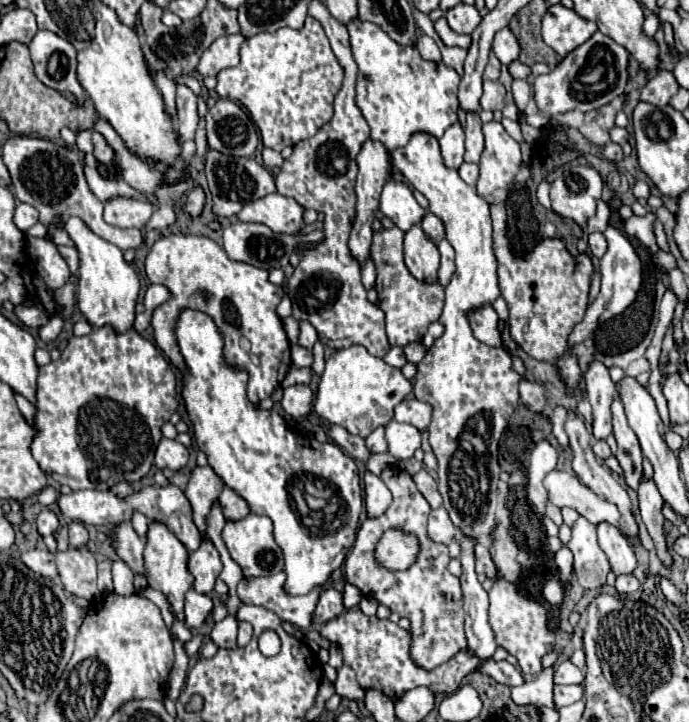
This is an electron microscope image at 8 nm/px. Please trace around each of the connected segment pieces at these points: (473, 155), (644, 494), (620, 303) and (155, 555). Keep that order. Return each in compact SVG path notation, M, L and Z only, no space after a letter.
M466 115L466 163L480 163L480 155L484 151L484 135L482 123L478 115Z
M642 477L636 493L638 493L638 507L640 507L642 521L648 527L648 533L652 535L652 539L656 543L658 557L662 559L664 565L670 565L672 561L670 561L670 553L668 553L668 547L666 547L664 529L662 529L662 525L664 525L664 515L662 515L664 499L662 499L654 479Z
M608 227L604 231L604 235L606 235L606 241L608 241L608 251L600 259L602 287L600 287L598 297L588 305L584 319L574 327L574 331L570 335L570 347L584 341L596 329L596 325L600 325L602 321L622 313L636 299L636 293L640 289L640 283L642 283L642 263L640 263L640 259L636 255L634 247L630 245L630 241L626 239L626 235L622 231L618 231L618 229L614 229L614 227Z
M162 523L148 525L148 537L146 537L146 549L144 549L144 567L146 567L148 585L166 595L178 621L184 621L184 595L188 589L192 589L192 581L194 581L186 567L186 559L188 559L186 547L166 529L166 525Z

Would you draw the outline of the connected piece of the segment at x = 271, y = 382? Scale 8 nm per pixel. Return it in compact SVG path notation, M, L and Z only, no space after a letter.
M168 235L158 239L148 253L146 275L150 283L164 285L172 293L172 299L154 309L152 329L156 345L178 369L182 369L182 355L178 355L178 345L172 331L174 325L168 323L176 319L178 311L194 307L208 313L222 331L226 341L226 361L250 375L248 399L256 403L272 395L290 369L290 345L282 321L276 315L276 307L282 301L284 291L268 281L268 273L264 269L228 259L224 249L208 237Z

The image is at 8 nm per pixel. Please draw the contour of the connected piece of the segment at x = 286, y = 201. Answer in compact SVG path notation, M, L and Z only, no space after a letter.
M280 193L266 195L254 203L248 203L238 213L238 219L262 223L270 227L274 233L286 233L286 235L298 235L306 227L304 207Z

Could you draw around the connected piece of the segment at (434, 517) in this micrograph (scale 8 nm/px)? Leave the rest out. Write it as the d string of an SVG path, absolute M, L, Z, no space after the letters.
M434 509L430 511L430 519L428 519L428 535L432 541L436 543L450 543L450 539L456 535L456 527L450 523L446 509Z

